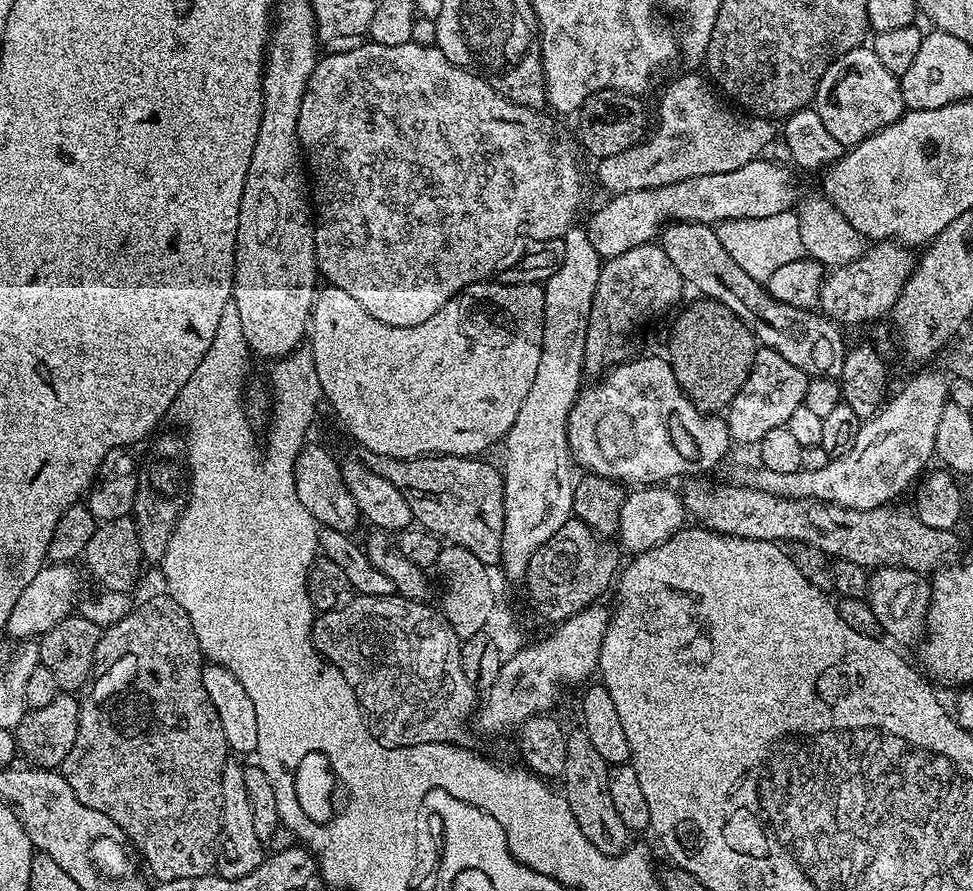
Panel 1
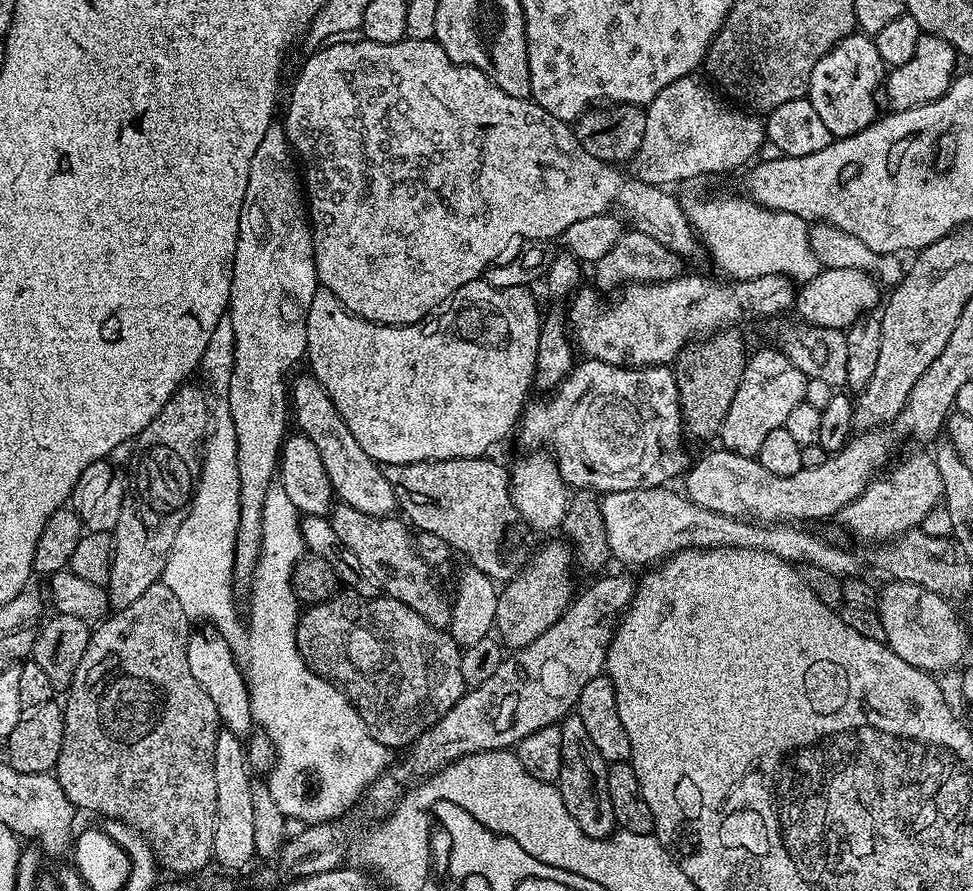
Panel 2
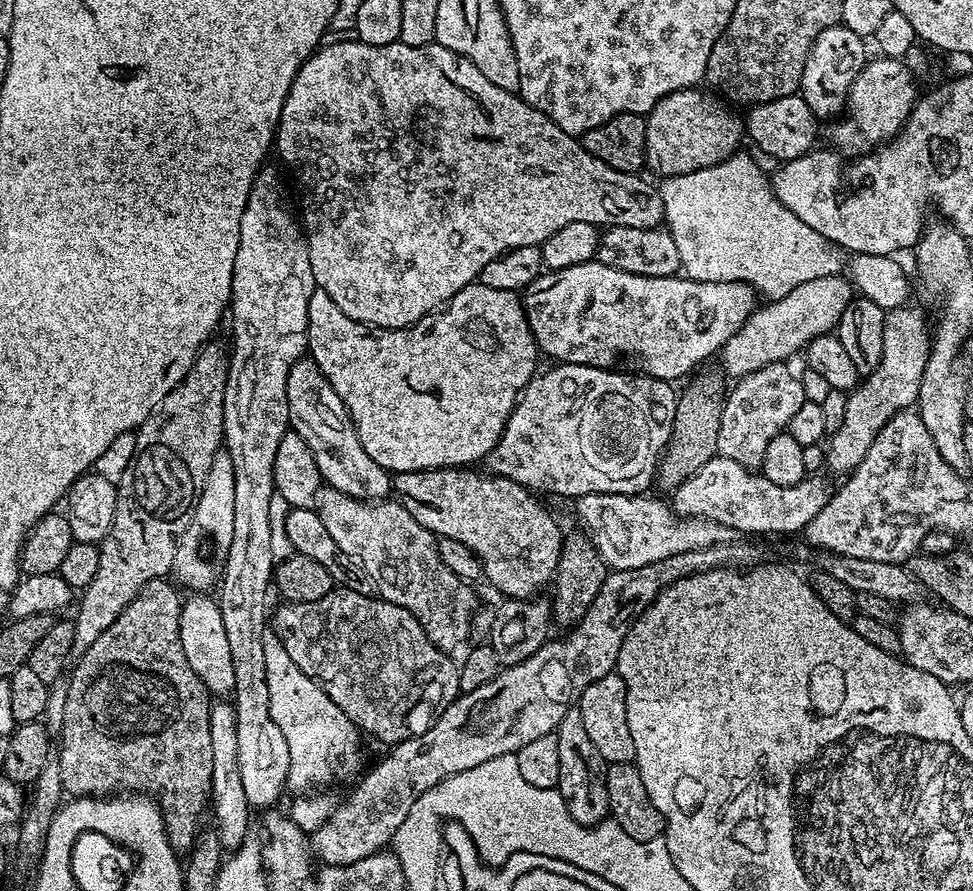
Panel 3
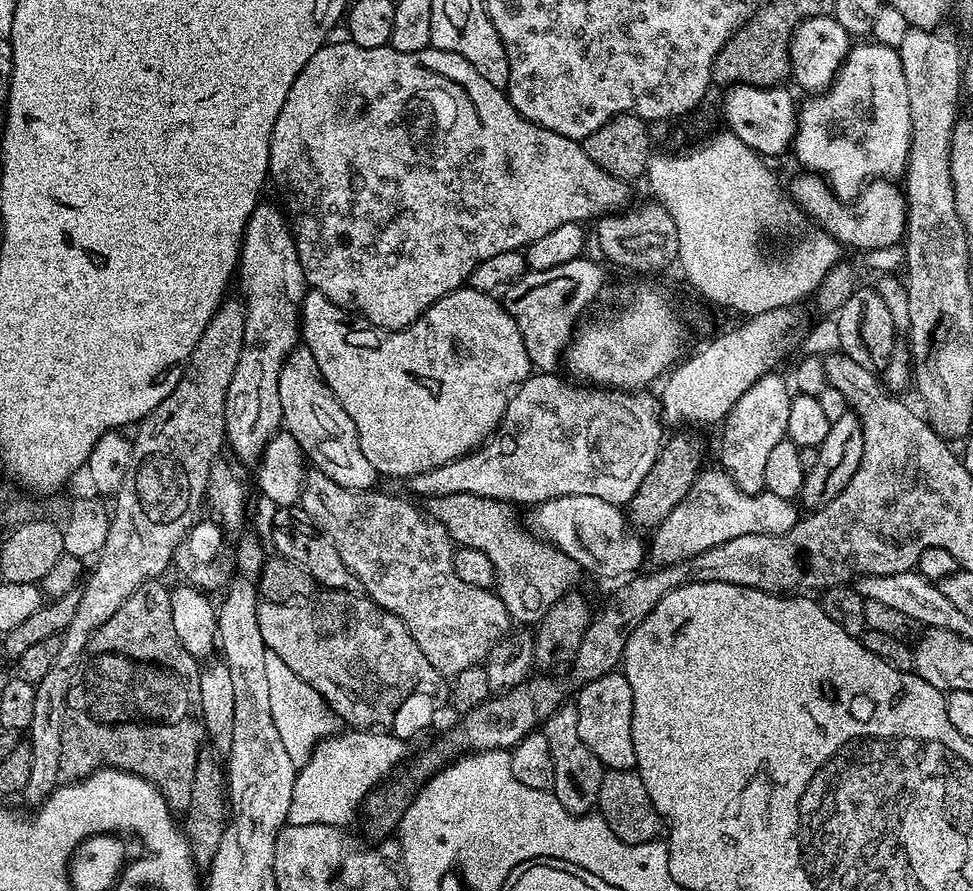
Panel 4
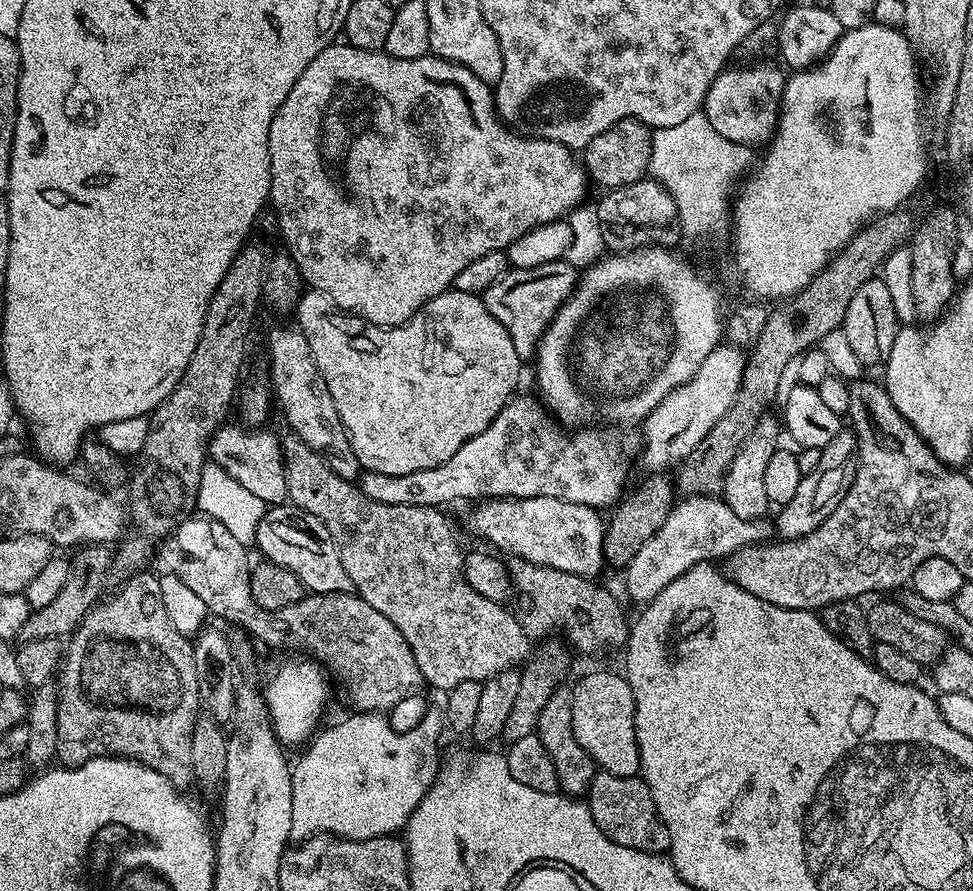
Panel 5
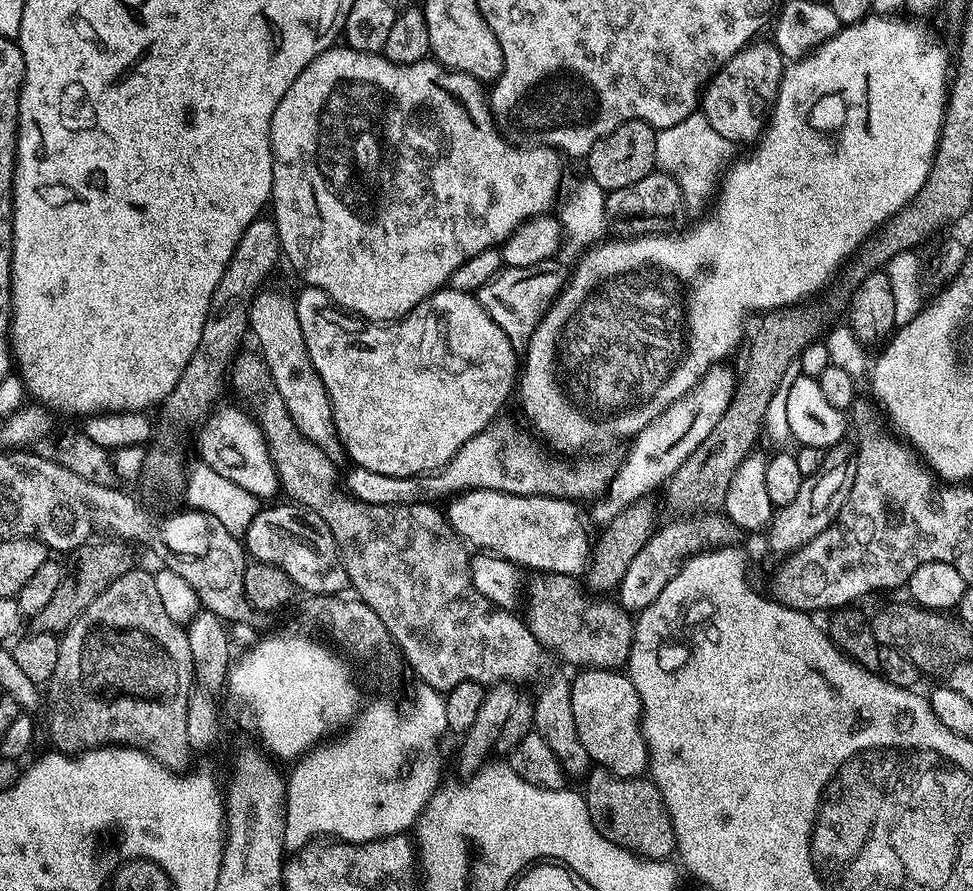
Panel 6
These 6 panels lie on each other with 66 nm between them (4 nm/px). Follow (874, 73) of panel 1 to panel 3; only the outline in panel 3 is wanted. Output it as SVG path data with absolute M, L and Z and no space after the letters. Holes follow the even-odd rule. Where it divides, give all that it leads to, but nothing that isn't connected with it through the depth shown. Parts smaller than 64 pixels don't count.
M842 23L822 30L822 34L814 38L802 70L799 95L803 96L806 106L810 106L810 110L817 118L836 118L845 111L852 83L856 81L856 75L864 69L866 63L864 44L865 37L854 34L854 30L850 30Z

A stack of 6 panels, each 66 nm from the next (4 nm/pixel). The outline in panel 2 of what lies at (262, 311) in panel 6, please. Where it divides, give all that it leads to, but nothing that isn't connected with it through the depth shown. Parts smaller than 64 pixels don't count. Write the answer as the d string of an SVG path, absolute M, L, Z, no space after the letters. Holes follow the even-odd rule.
M311 374L300 376L290 388L290 404L294 409L294 424L303 435L314 442L320 452L322 466L326 466L326 474L335 499L341 504L350 506L362 514L371 516L390 516L397 511L398 505L394 494L394 485L386 482L383 467L358 446L358 438L350 434L350 426L338 414L334 402L328 397L328 392Z

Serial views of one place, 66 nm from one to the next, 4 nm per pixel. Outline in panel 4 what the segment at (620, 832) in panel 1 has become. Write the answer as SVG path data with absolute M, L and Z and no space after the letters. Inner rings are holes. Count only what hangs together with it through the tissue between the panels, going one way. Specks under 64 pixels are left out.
M561 703L554 714L544 721L542 731L546 742L550 742L550 758L554 758L554 786L550 789L552 795L558 798L558 802L562 802L562 806L566 806L566 810L570 810L570 814L589 815L598 805L598 790L602 790L602 778L606 769L602 762L598 762L598 758L594 758L590 746L586 746L578 734L578 710L575 703Z

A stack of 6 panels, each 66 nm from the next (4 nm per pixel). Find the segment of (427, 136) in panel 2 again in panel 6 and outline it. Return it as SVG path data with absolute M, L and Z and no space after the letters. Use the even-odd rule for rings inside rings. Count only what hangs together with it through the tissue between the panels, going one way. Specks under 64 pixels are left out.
M333 46L322 54L318 54L318 58L314 58L314 62L310 62L310 66L306 66L306 70L302 70L302 74L298 74L298 78L294 78L290 90L286 90L286 94L282 94L282 102L278 102L278 110L274 110L274 118L270 122L270 142L272 143L273 154L270 214L278 226L281 253L286 257L286 260L292 263L293 270L304 279L303 283L307 287L321 288L333 305L339 306L349 314L355 314L357 317L373 322L395 322L402 319L406 314L410 314L410 310L417 308L425 298L432 296L435 292L441 291L454 274L454 270L458 270L458 266L462 266L462 262L474 258L474 254L482 254L482 250L496 248L503 244L507 236L524 220L528 220L531 216L545 215L553 207L553 204L557 201L558 193L562 188L562 183L560 184L561 155L552 148L517 146L515 143L505 139L493 125L492 113L486 99L485 89L482 90L480 88L483 88L481 81L475 80L473 76L467 76L461 72L451 72L449 68L445 68L443 64L436 63L435 59L432 58L422 59L414 62L412 65L398 65L392 61L388 61L382 54L359 52L347 46Z

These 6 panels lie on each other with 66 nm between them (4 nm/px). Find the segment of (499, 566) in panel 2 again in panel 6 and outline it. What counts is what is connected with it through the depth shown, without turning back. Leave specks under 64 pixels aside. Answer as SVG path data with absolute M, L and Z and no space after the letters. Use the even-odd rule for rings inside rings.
M549 575L547 580L548 588L537 590L530 616L526 618L528 629L540 647L573 664L576 670L623 669L630 658L634 639L633 617L619 603L612 601L611 604L608 598L598 598L596 602L584 601L580 597L581 585L573 577Z

